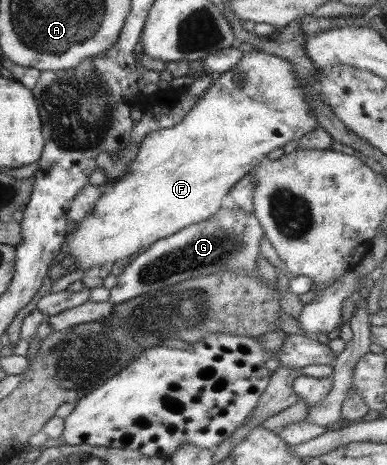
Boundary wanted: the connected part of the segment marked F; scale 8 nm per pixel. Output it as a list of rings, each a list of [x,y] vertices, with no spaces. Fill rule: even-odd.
[[[258,50],[244,52],[236,66],[211,83],[180,123],[146,133],[128,168],[118,179],[100,186],[100,196],[94,202],[92,212],[78,221],[72,231],[65,233],[61,251],[65,256],[64,264],[74,261],[76,269],[94,273],[104,264],[111,265],[143,246],[207,220],[216,213],[222,197],[228,195],[240,178],[250,173],[256,162],[266,159],[266,154],[276,147],[297,141],[318,127],[318,121],[310,113],[310,104],[303,99],[303,82],[297,76],[294,67],[280,57]],[[234,75],[246,75],[244,87],[236,89]]]

